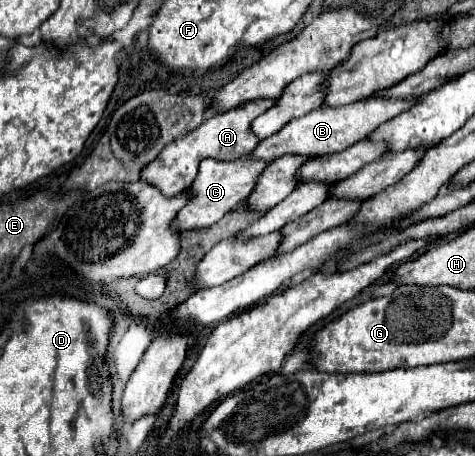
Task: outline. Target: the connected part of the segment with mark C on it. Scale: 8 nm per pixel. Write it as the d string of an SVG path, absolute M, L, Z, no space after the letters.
M245 155L229 163L219 163L215 159L201 161L195 183L189 189L185 189L189 203L185 203L185 207L179 209L179 215L175 215L175 223L171 223L171 231L203 229L209 227L211 223L217 223L227 211L231 211L233 207L237 207L241 201L247 199L265 165L267 165L265 161L253 161L251 155Z

